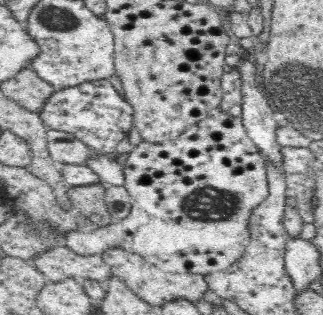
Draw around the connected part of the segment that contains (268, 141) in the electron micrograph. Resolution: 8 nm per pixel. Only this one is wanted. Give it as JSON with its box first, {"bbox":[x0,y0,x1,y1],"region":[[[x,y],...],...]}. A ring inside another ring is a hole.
{"bbox":[237,60,282,166],"region":[[[240,60],[237,67],[242,80],[242,123],[260,152],[268,160],[282,166],[280,144],[275,134],[278,125],[273,118],[274,112],[255,85],[257,65],[249,60]]]}

